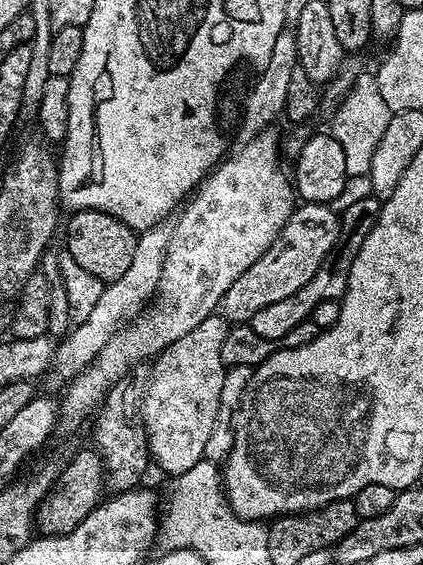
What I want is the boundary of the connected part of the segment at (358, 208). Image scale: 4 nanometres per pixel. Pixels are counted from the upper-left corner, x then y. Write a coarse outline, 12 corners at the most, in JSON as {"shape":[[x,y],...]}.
{"shape":[[356,199],[341,211],[342,236],[327,262],[280,304],[248,324],[273,343],[320,303],[346,295],[348,276],[382,202]]}

